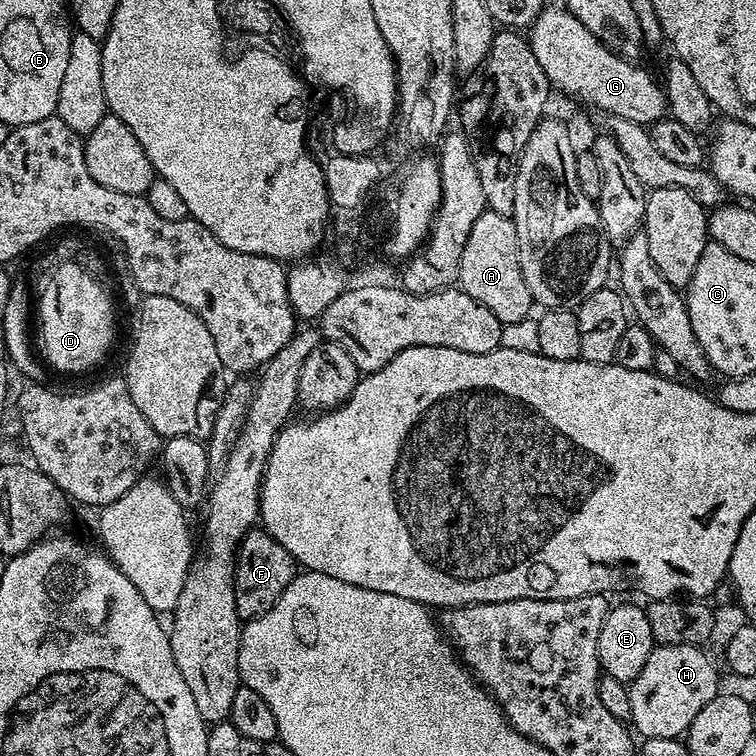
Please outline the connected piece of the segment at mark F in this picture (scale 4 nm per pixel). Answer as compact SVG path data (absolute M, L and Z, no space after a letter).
M254 526L244 535L236 558L236 581L234 582L234 598L241 621L247 622L256 616L264 615L270 606L280 598L282 590L290 586L290 582L298 574L296 560L263 527Z

